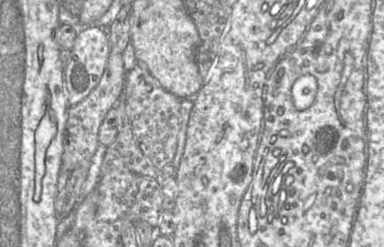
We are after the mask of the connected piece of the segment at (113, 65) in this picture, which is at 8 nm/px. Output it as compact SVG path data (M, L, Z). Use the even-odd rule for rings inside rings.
M112 52L109 55L104 74L99 84L81 102L69 106L64 131L64 150L62 154L62 168L73 171L82 164L90 164L99 146L99 129L109 110L122 99L125 76L122 54Z

